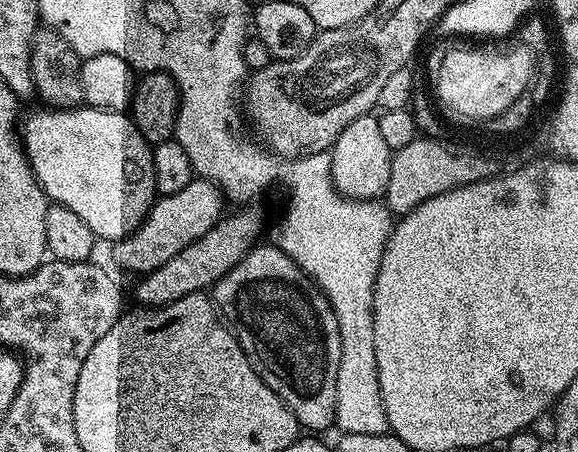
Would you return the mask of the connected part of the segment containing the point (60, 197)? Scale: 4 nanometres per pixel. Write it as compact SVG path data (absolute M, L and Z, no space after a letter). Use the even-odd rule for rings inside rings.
M88 105L40 110L31 112L26 119L24 116L23 146L33 167L33 176L45 194L53 203L62 203L83 217L98 240L116 241L128 237L147 217L157 195L150 143L141 136L125 111L104 111Z

